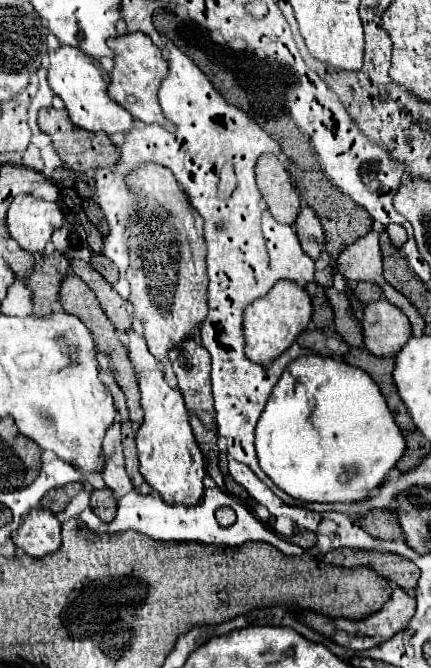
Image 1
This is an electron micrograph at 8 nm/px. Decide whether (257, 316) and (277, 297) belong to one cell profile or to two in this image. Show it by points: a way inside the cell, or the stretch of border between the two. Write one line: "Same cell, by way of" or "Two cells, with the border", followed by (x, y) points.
Same cell, by way of (271, 311)

